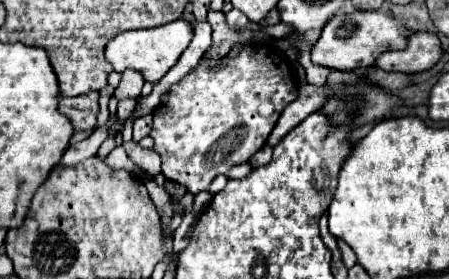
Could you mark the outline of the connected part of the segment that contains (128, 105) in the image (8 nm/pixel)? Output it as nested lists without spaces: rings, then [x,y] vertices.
[[[126,99],[126,101],[120,101],[120,103],[118,103],[116,115],[118,115],[120,121],[126,121],[126,119],[132,115],[134,109],[136,109],[136,99]]]

